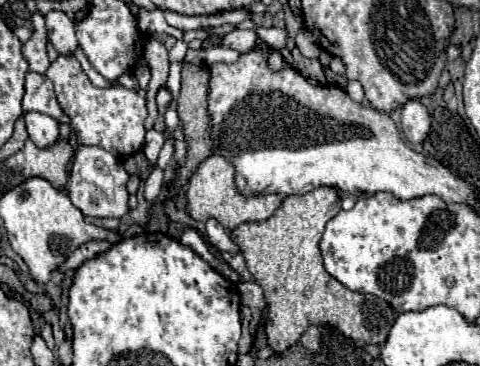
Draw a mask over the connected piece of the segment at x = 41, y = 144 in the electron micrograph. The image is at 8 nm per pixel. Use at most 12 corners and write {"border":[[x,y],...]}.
{"border":[[26,112],[26,132],[38,148],[58,140],[58,122]]}

